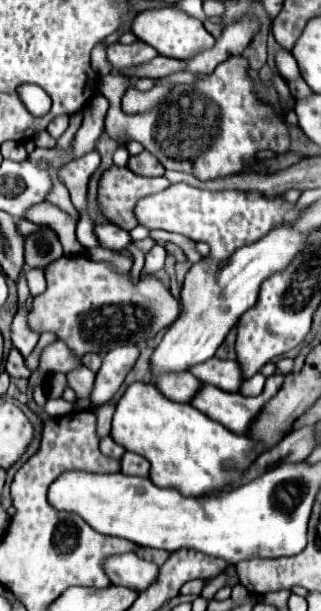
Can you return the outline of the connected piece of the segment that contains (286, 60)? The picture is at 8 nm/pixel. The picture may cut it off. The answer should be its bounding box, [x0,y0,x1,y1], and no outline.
[275,51,299,79]

